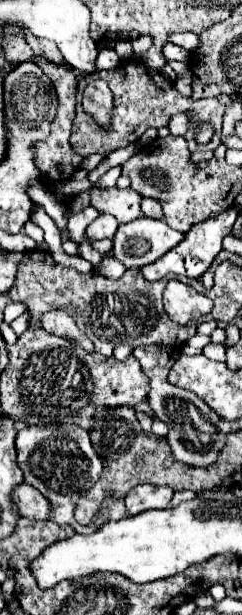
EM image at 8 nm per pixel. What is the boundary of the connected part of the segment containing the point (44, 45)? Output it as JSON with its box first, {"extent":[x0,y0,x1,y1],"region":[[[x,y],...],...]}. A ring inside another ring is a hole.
{"extent":[24,31,66,65],"region":[[[24,31],[24,35],[26,35],[26,41],[28,41],[28,45],[32,47],[32,51],[34,51],[34,55],[36,57],[42,57],[42,59],[50,59],[52,63],[58,63],[58,65],[66,65],[66,61],[62,59],[62,53],[58,51],[58,47],[54,45],[54,43],[50,43],[50,41],[46,41],[46,39],[38,39],[38,37],[34,37],[32,33],[28,33],[28,31]]]}

